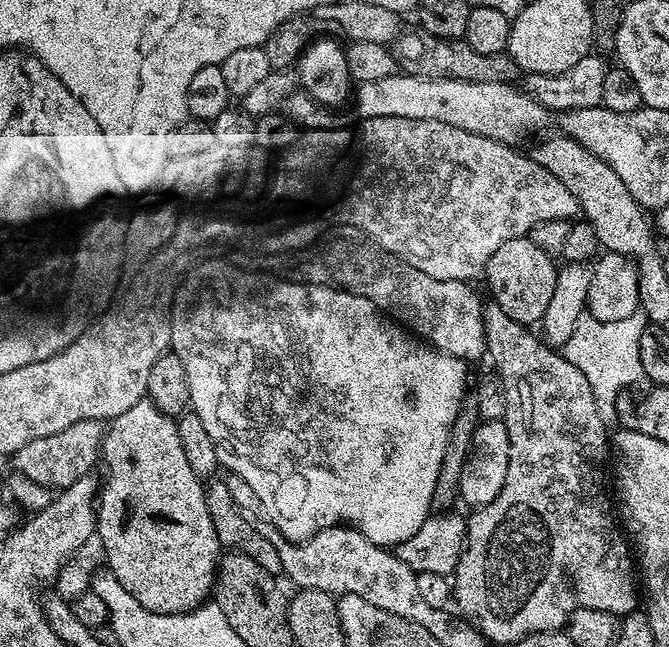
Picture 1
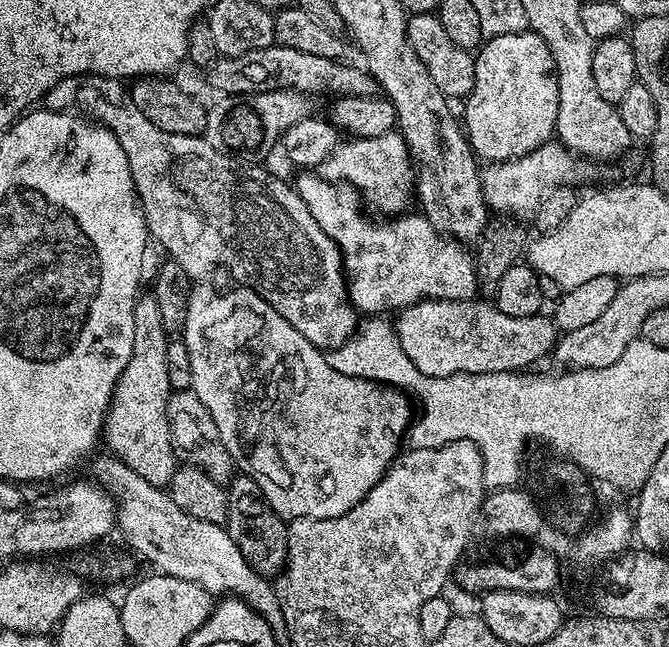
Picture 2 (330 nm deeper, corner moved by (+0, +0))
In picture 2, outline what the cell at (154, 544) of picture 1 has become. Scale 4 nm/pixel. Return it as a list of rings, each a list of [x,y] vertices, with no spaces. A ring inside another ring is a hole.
[[[144,295],[134,306],[134,344],[104,413],[102,440],[105,445],[108,443],[107,451],[116,459],[124,460],[134,474],[146,482],[164,486],[171,481],[178,467],[166,418],[166,406],[172,392],[170,378],[166,378],[166,346],[170,336],[162,326],[156,297]]]

